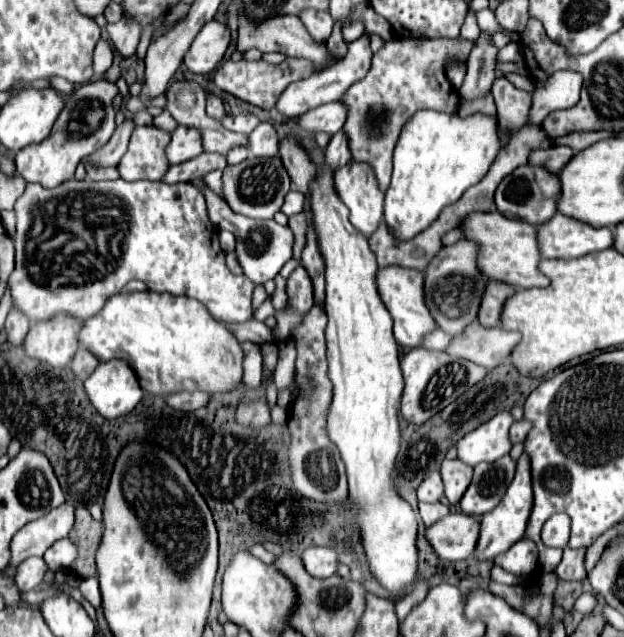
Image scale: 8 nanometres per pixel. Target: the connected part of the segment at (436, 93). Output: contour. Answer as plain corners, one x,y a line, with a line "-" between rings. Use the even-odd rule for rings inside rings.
463,38
389,40
377,54
373,54
369,74
361,78
361,82
355,82
341,96
341,104
347,108
343,132
349,138
349,150
353,154
353,160
367,162
373,168
381,192
385,192
389,186
393,148
409,118
417,110
425,108
457,114
461,98
455,92
455,88
451,88
451,82
445,76
445,62
449,58
467,60
471,46
473,44

